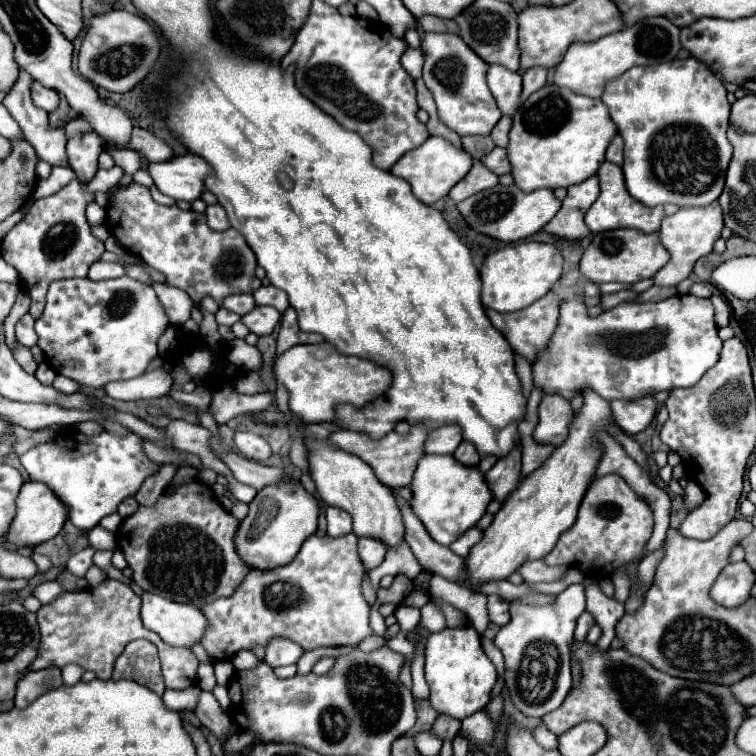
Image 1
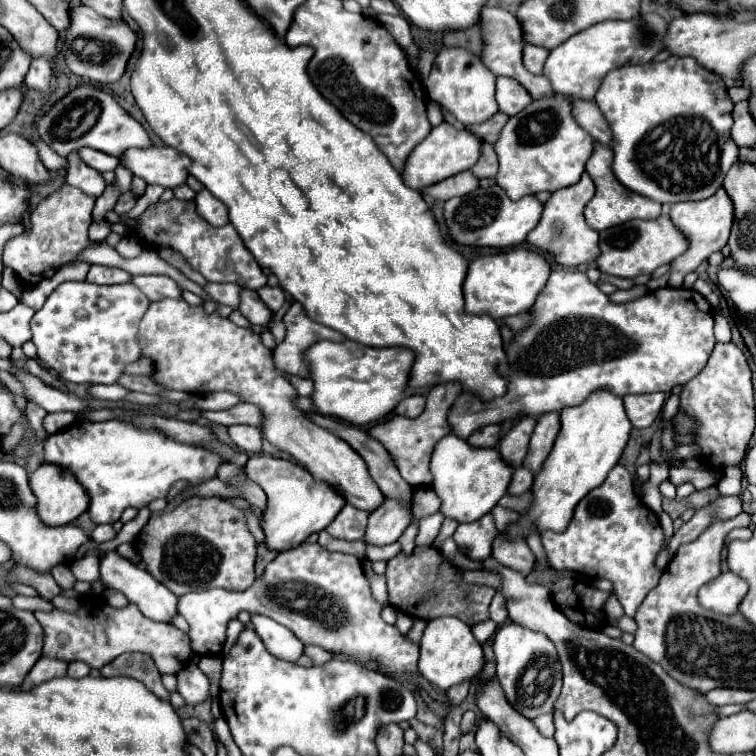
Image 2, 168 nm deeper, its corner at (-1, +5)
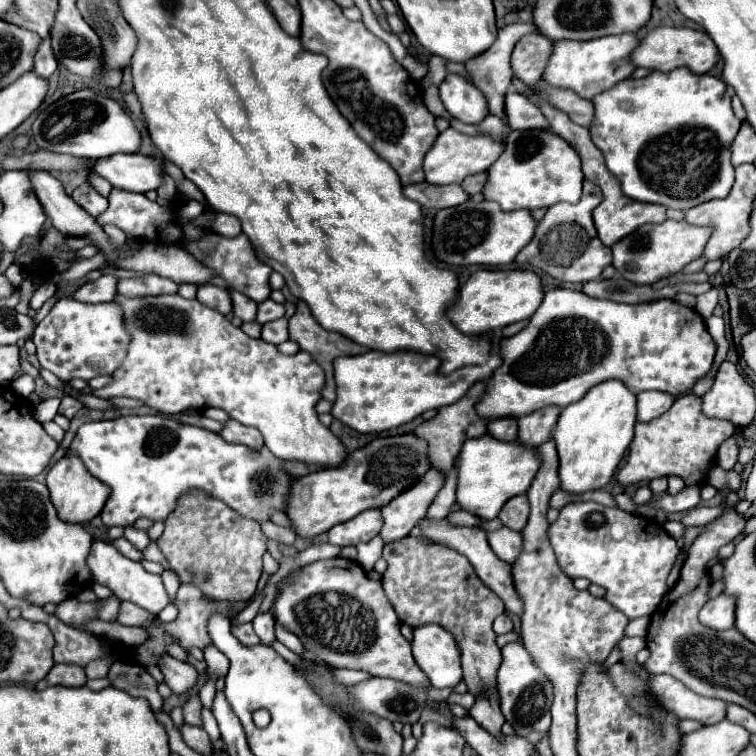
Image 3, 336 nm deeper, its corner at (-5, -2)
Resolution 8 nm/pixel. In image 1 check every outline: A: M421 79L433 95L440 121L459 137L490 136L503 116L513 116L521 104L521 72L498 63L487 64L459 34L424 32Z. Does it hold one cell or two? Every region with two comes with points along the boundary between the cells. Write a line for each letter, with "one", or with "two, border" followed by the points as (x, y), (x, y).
A: two, border (489, 64), (485, 72), (487, 87), (491, 92), (492, 99), (503, 115)

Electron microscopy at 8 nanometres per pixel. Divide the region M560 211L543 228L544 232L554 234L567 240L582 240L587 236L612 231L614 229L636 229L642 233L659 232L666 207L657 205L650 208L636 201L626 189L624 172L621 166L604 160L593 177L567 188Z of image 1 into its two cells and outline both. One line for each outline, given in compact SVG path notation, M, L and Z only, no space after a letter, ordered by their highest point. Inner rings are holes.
M604 160L596 176L599 179L599 195L584 216L584 224L590 230L591 235L623 228L636 229L647 234L659 232L662 220L667 214L666 207L657 205L657 207L650 208L636 201L626 189L621 166Z
M598 176L588 177L581 183L571 185L567 190L560 211L546 224L543 231L567 240L582 240L591 235L584 224L584 216L598 198Z

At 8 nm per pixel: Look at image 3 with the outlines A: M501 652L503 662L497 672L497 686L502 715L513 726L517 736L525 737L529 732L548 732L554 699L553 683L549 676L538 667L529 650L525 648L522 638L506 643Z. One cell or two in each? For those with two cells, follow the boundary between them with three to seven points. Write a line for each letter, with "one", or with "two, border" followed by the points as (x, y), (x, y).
A: one

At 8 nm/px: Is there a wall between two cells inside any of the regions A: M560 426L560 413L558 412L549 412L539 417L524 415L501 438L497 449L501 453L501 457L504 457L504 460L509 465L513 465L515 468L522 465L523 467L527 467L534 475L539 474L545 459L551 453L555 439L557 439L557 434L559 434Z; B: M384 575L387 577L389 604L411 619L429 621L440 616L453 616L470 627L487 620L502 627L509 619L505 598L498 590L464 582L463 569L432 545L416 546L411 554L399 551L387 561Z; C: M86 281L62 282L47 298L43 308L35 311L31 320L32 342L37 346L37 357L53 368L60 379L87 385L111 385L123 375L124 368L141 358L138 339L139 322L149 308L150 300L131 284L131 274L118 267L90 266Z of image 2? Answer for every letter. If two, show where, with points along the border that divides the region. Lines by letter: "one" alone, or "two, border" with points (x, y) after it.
A: two, border (536, 417), (536, 423), (530, 435), (522, 464)
B: two, border (498, 591), (491, 598), (488, 605), (490, 619)
C: two, border (86, 281), (89, 280), (98, 284), (129, 282)

